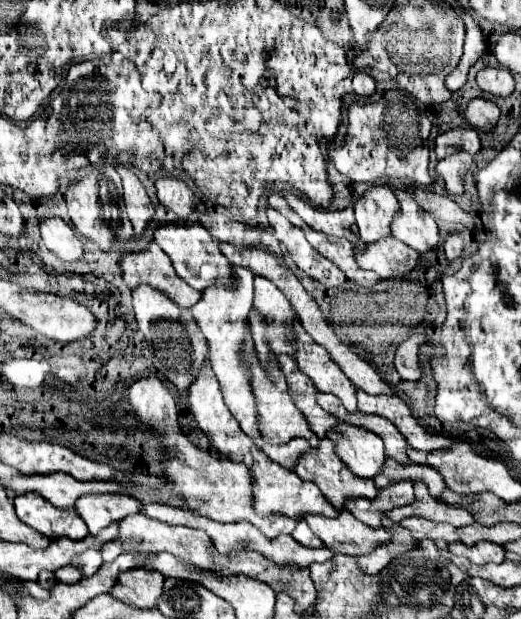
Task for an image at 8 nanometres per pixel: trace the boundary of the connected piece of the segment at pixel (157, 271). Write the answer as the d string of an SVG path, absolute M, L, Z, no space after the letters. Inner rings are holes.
M152 241L150 249L144 253L126 253L120 265L124 271L124 283L130 289L136 289L138 285L150 285L170 297L180 309L190 309L202 297L202 291L192 289L178 277L172 261L156 245L156 241Z

